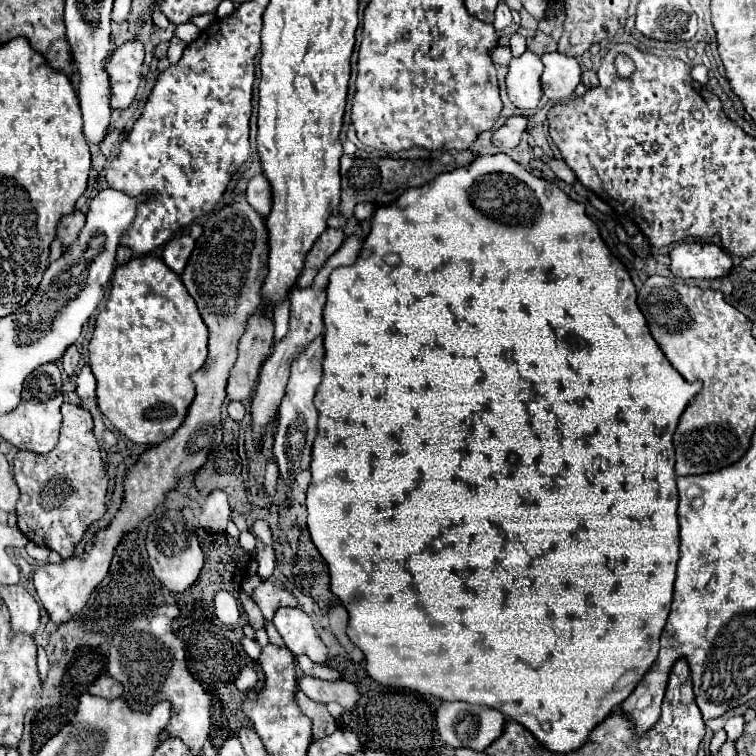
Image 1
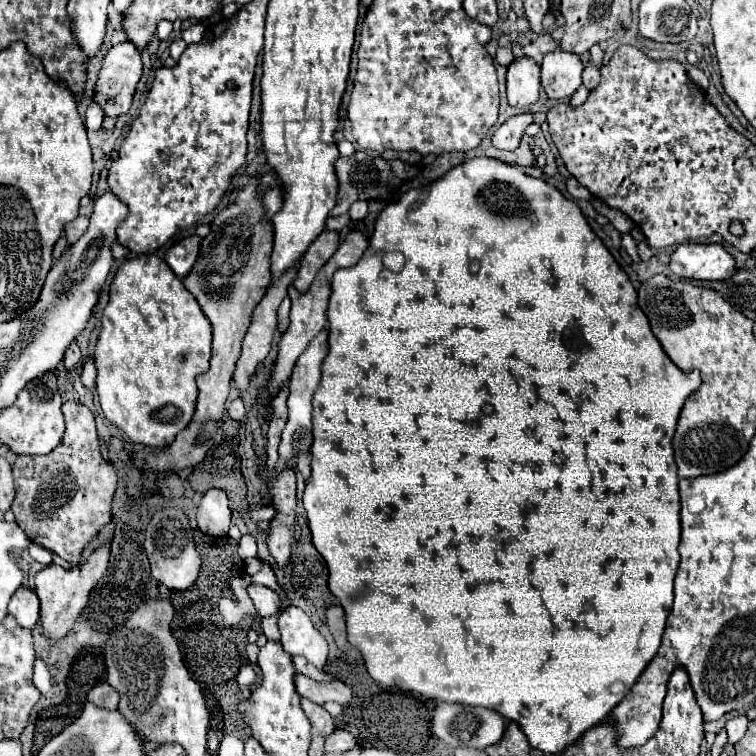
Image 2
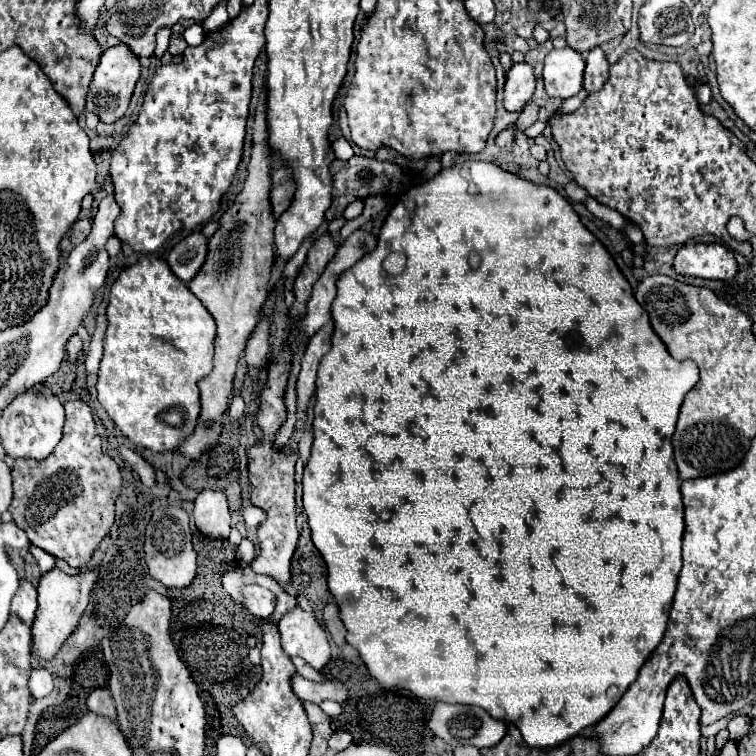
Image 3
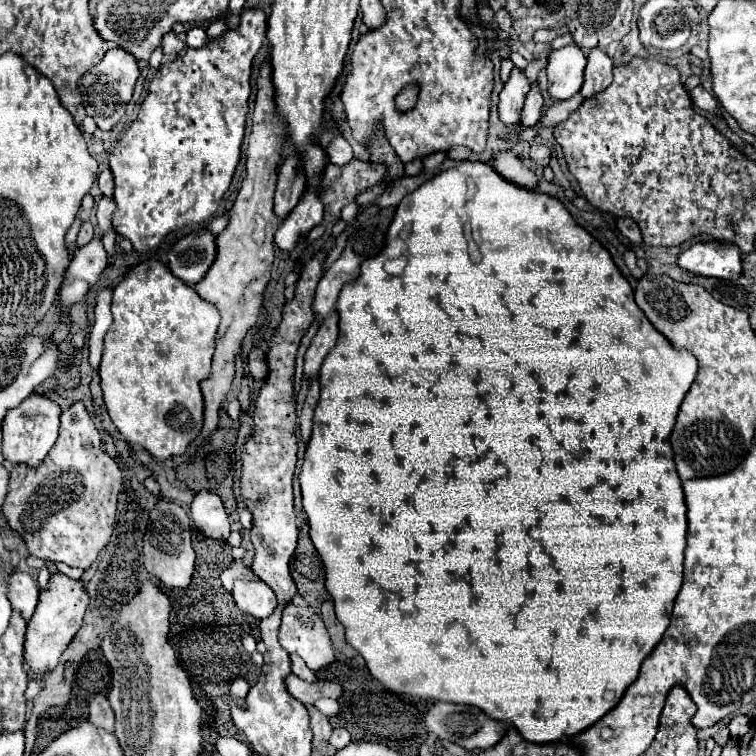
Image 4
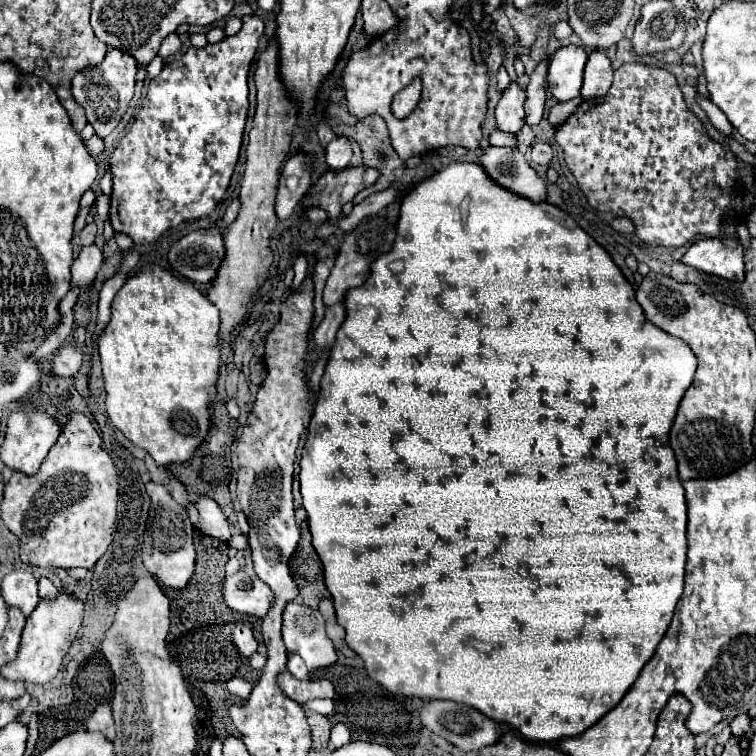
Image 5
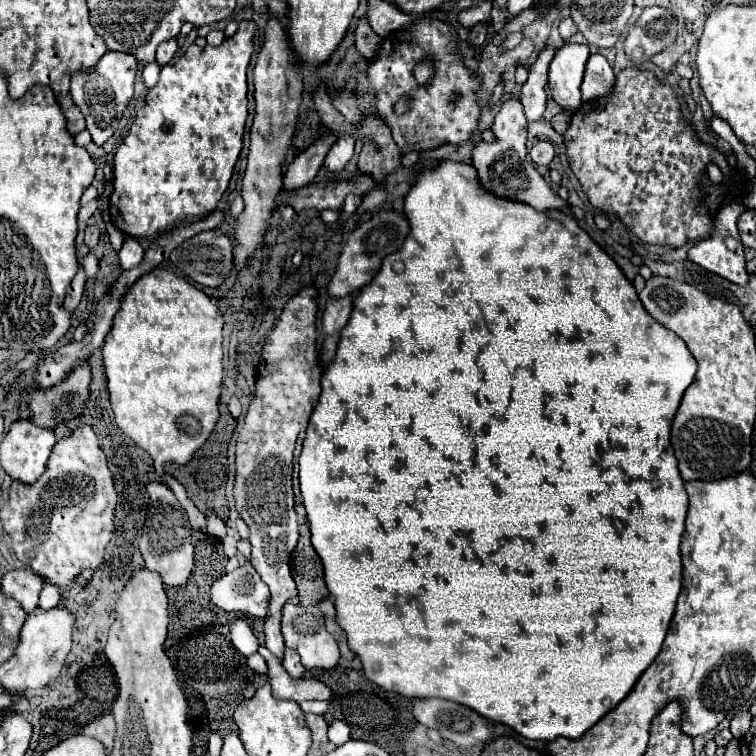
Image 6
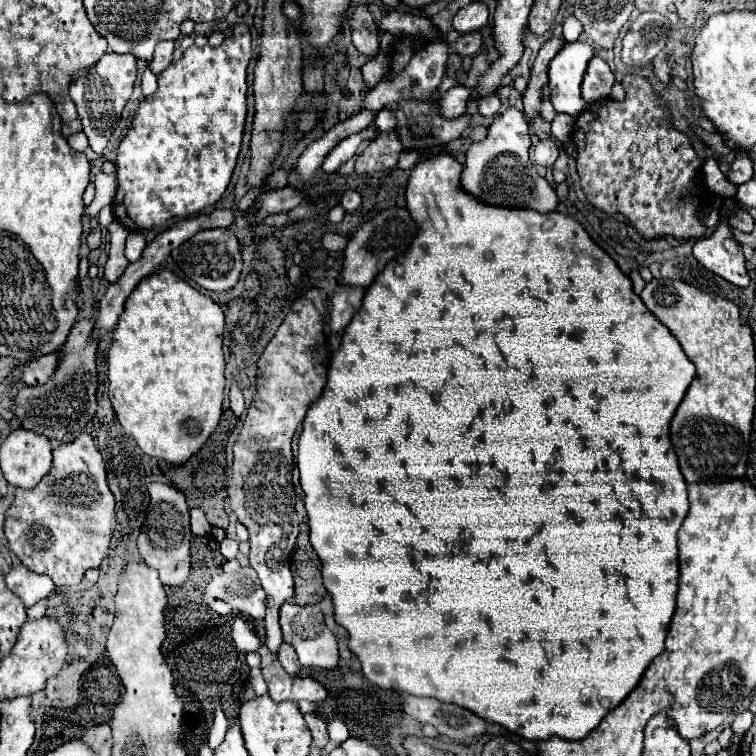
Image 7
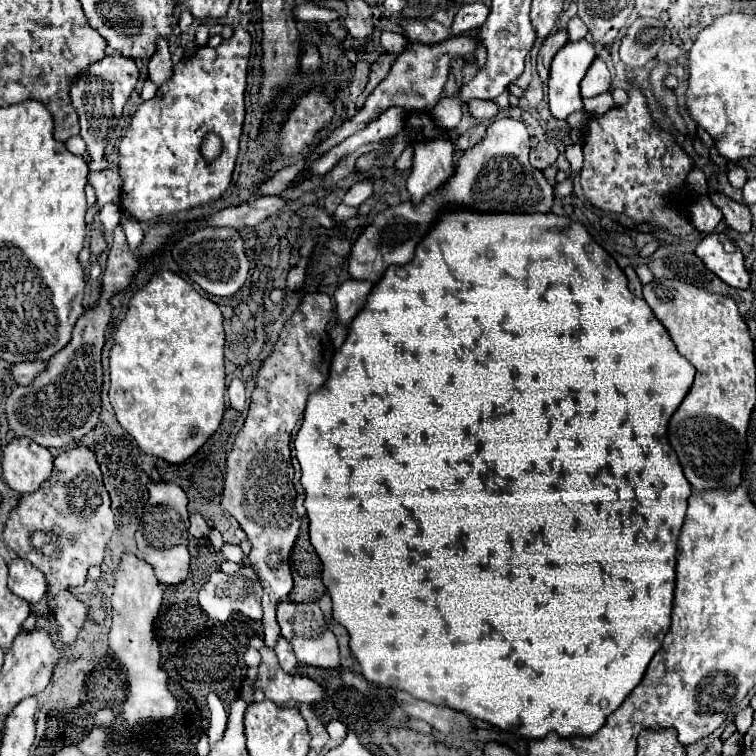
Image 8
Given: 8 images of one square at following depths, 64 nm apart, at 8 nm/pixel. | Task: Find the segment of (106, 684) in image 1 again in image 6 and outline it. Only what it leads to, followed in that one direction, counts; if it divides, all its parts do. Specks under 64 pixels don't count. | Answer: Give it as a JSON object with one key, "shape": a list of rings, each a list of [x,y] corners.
{"shape":[[[110,712],[98,716],[94,722],[90,722],[90,724],[84,726],[84,734],[86,734],[86,736],[94,736],[94,738],[98,738],[98,740],[106,746],[108,754],[110,754],[110,750],[112,750],[114,732],[116,732],[116,726],[114,726],[114,718],[112,718]]]}

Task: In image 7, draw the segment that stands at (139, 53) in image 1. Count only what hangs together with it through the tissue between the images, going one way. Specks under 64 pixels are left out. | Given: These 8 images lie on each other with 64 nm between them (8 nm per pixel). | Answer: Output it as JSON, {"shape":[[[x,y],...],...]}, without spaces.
{"shape":[[[106,52],[96,66],[84,70],[72,80],[70,98],[78,108],[78,114],[84,124],[84,132],[90,138],[90,146],[96,154],[102,154],[102,150],[106,148],[114,124],[118,122],[126,102],[132,96],[134,82],[136,82],[136,58],[132,54],[116,54],[116,52]]]}

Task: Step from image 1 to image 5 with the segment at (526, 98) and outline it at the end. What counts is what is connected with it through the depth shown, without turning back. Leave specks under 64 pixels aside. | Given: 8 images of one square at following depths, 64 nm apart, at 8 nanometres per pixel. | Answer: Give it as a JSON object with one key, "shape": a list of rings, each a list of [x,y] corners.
{"shape":[[[510,82],[496,106],[496,122],[500,130],[514,134],[520,132],[524,126],[524,98],[524,88],[518,82]]]}

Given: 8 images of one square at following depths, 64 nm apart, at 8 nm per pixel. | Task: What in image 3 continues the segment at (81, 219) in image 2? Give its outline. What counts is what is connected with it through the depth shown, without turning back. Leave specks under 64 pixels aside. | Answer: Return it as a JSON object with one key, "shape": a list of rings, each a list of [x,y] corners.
{"shape":[[[84,218],[84,220],[76,220],[74,226],[72,226],[72,236],[70,236],[72,244],[82,242],[82,240],[88,236],[88,232],[90,232],[90,222],[88,222],[88,218]]]}

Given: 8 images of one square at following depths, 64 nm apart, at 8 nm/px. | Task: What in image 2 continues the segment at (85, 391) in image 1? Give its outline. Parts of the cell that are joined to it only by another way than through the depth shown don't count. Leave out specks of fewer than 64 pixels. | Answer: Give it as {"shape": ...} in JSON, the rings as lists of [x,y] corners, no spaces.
{"shape":[[[92,358],[86,360],[86,364],[82,368],[82,374],[80,374],[80,380],[82,380],[84,388],[88,388],[88,390],[94,388],[94,384],[96,384],[96,366],[94,366]]]}

